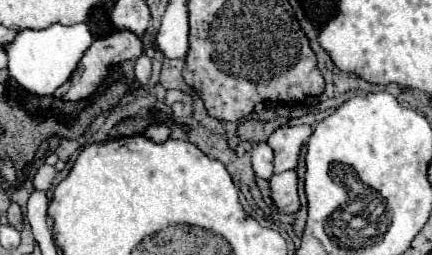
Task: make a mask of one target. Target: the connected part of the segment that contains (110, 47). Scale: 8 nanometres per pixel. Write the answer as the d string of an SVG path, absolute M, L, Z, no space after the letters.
M117 31L117 33L113 33L113 35L105 37L105 39L97 39L97 41L93 41L93 45L87 49L87 53L85 53L83 59L79 61L79 65L77 65L77 69L73 71L73 75L69 77L69 81L63 83L63 85L53 93L53 97L61 99L61 101L81 101L81 99L87 99L87 97L91 97L91 95L99 89L99 85L103 83L103 79L105 79L105 75L107 75L107 69L109 69L111 65L119 65L119 63L123 63L123 61L127 61L127 59L137 59L137 57L141 57L141 53L143 53L141 39L139 39L137 35L133 35L131 31Z

